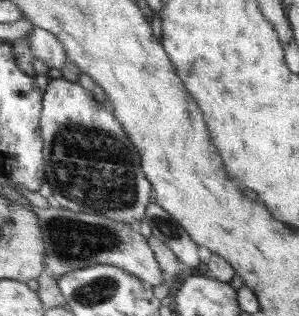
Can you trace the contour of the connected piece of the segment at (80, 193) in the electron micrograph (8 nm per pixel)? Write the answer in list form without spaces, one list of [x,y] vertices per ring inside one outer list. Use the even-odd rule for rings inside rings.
[[[65,77],[50,79],[43,94],[43,112],[41,112],[41,138],[43,138],[43,158],[45,178],[51,187],[51,200],[55,205],[73,212],[83,212],[87,216],[95,213],[109,220],[128,222],[143,220],[146,216],[151,194],[151,184],[141,172],[142,160],[136,146],[129,140],[128,133],[119,119],[113,116],[109,106],[101,106],[92,92],[85,90],[79,82]]]

